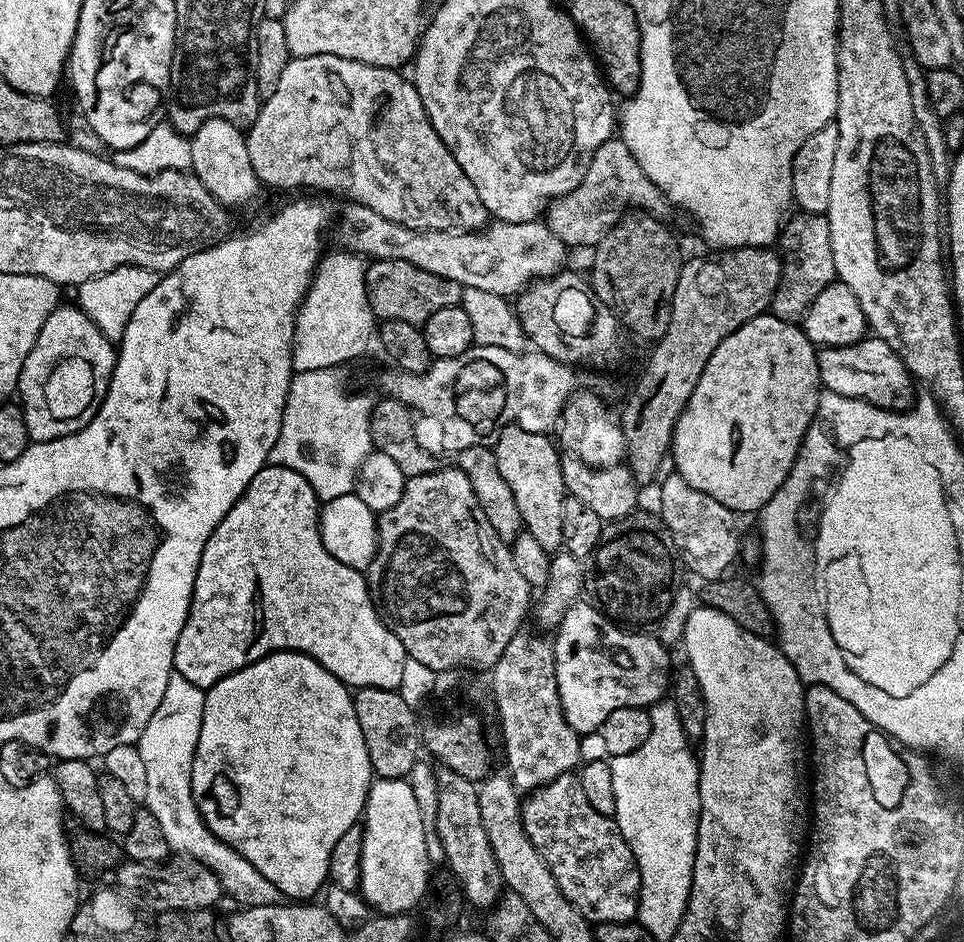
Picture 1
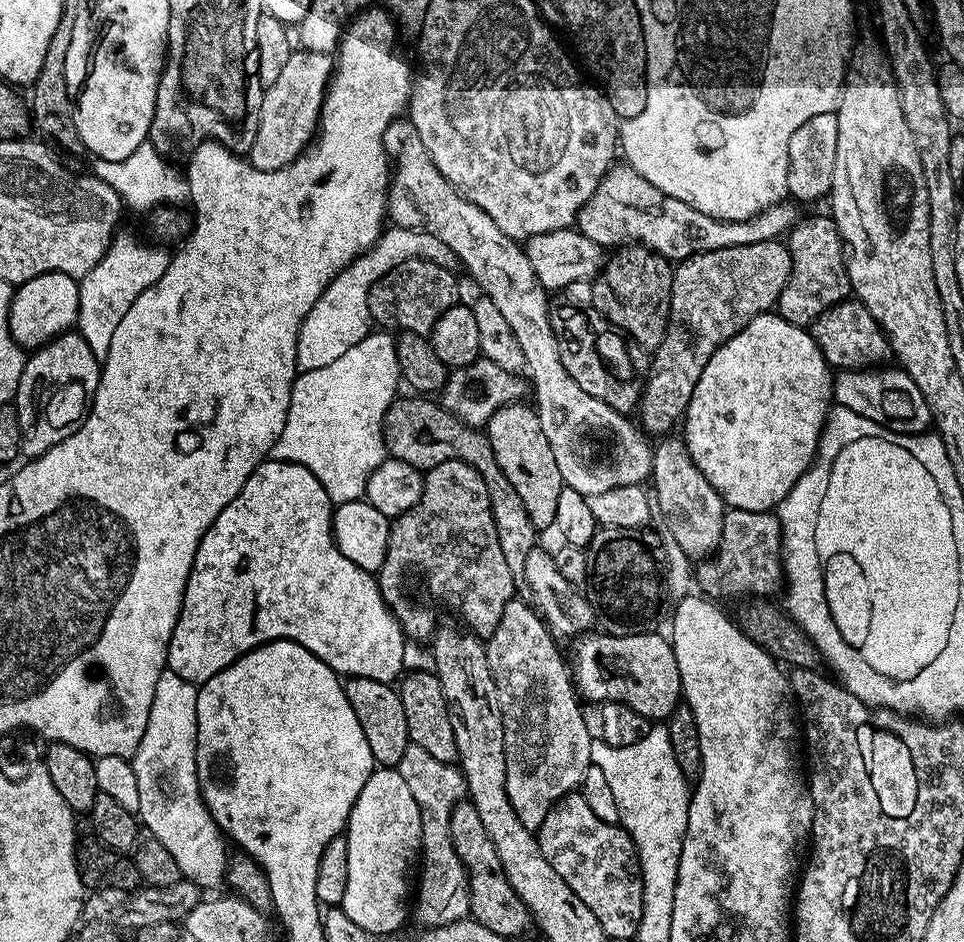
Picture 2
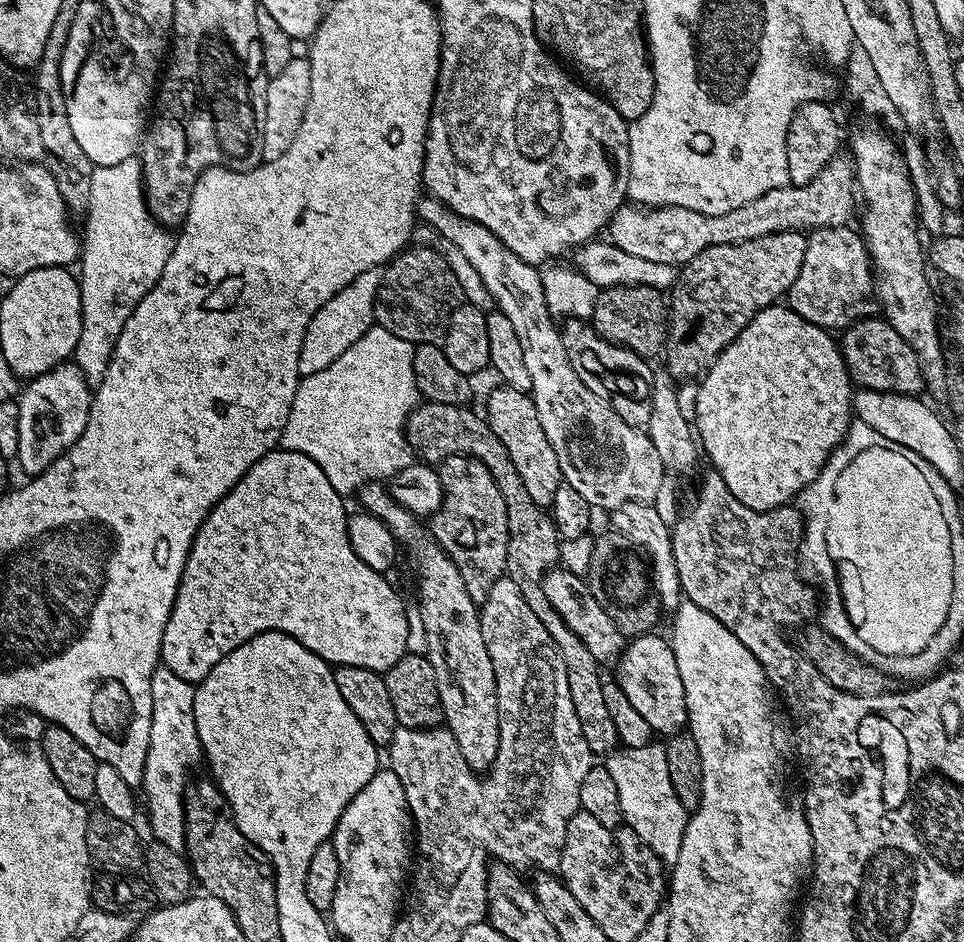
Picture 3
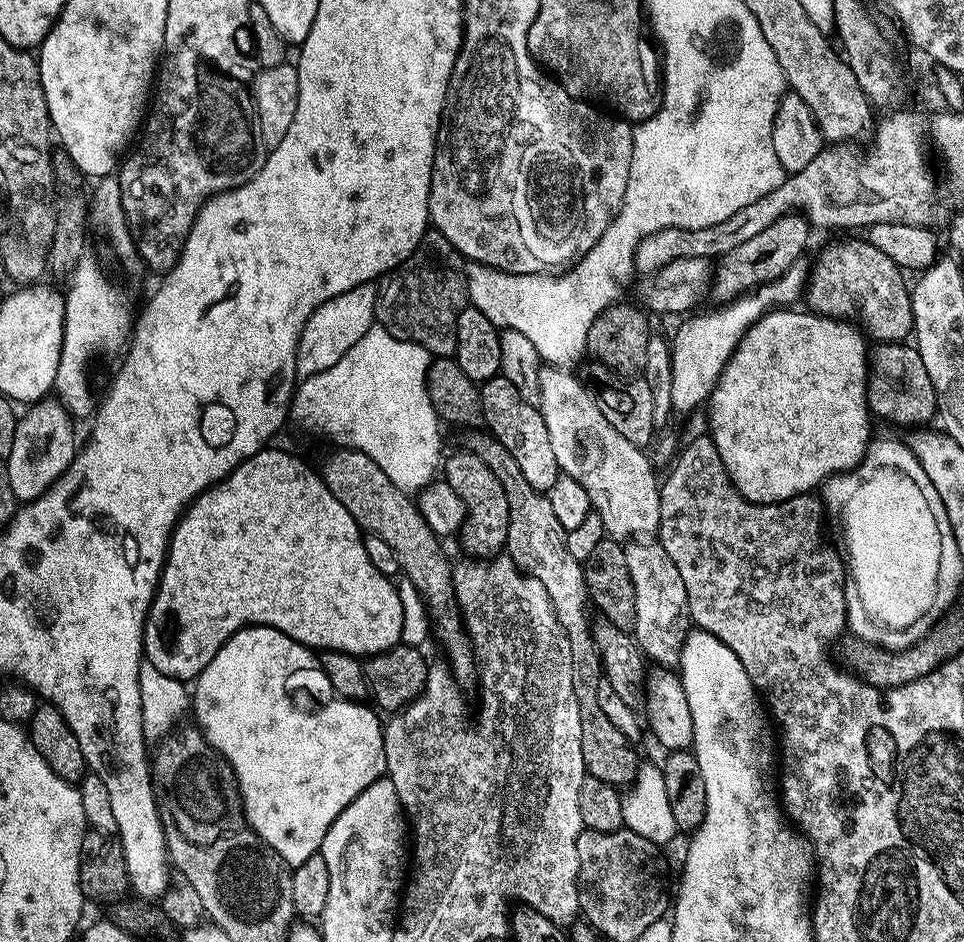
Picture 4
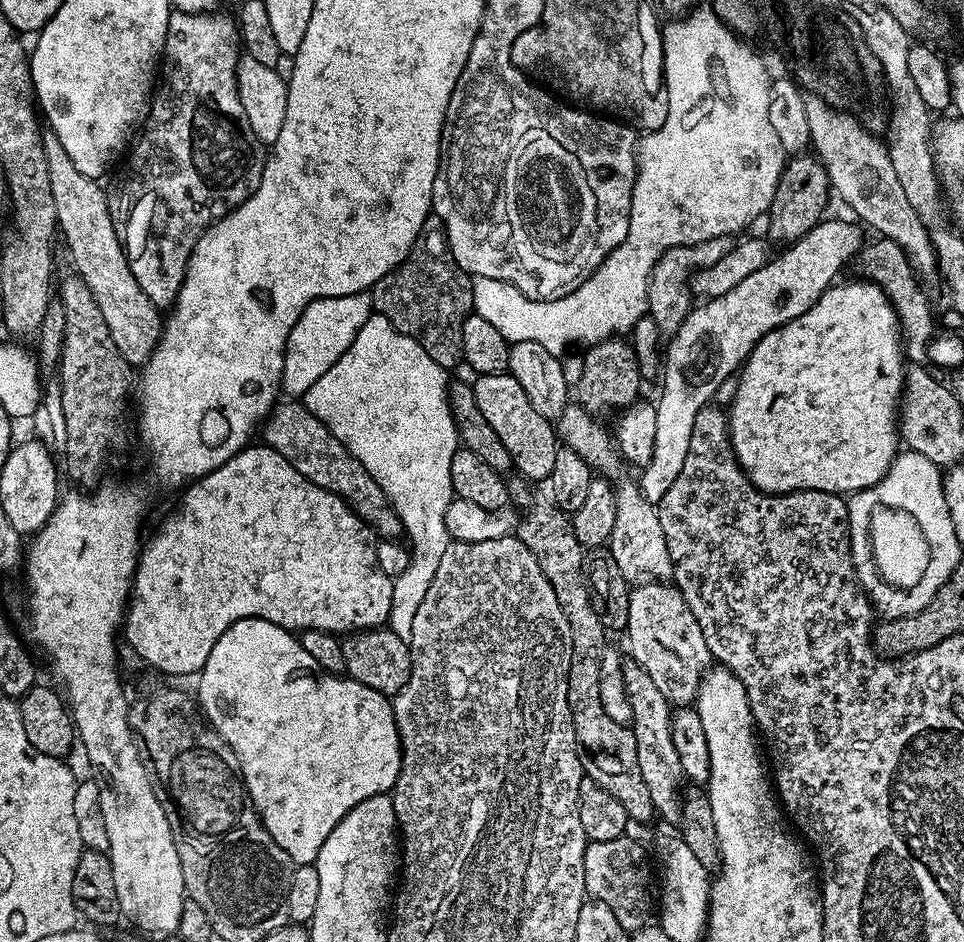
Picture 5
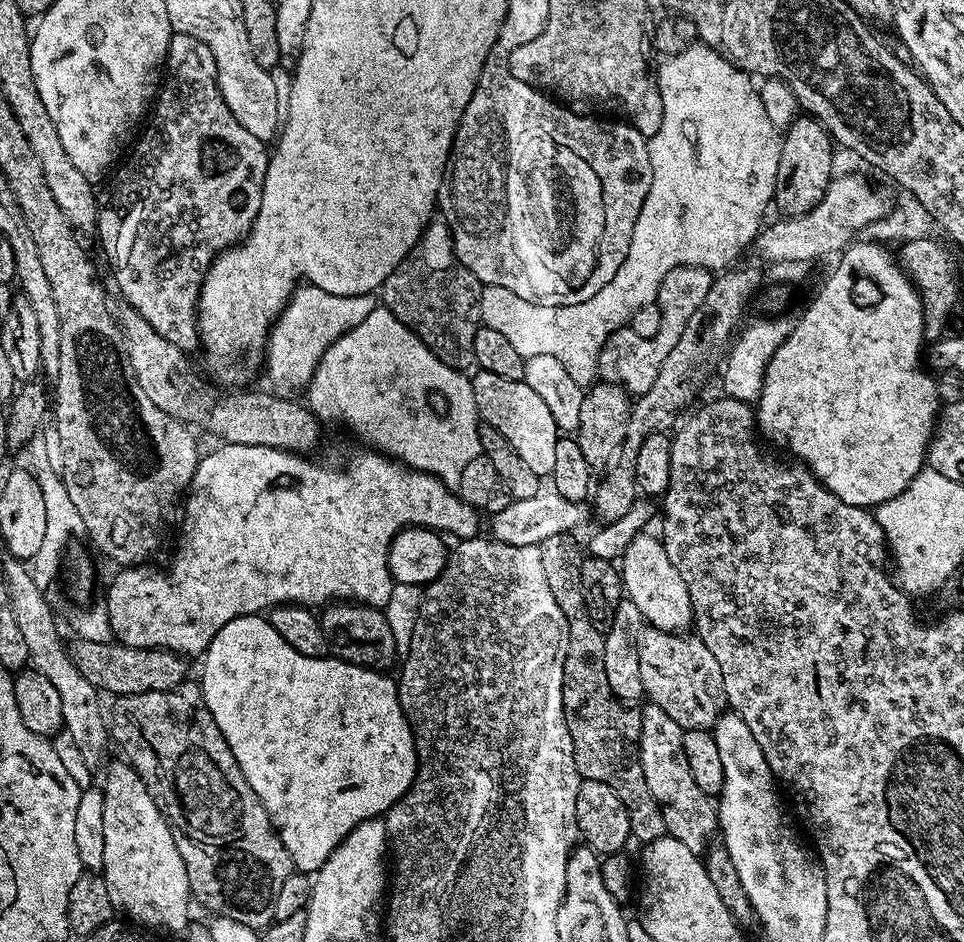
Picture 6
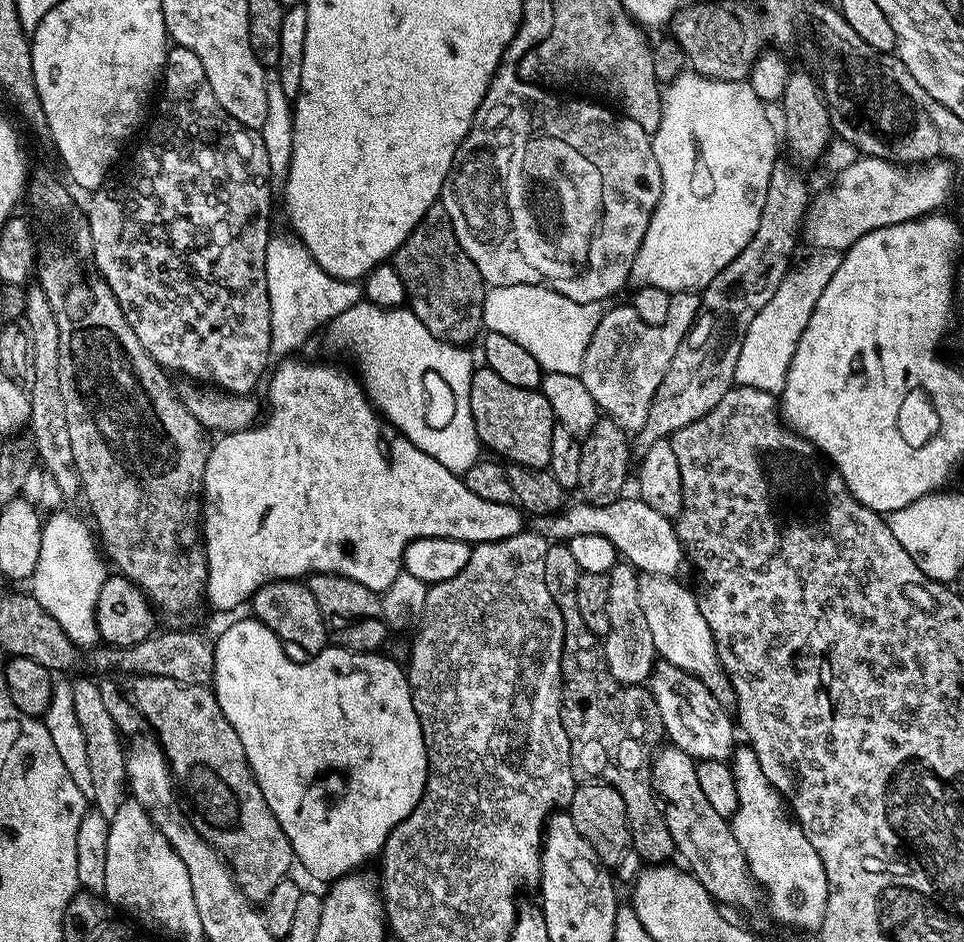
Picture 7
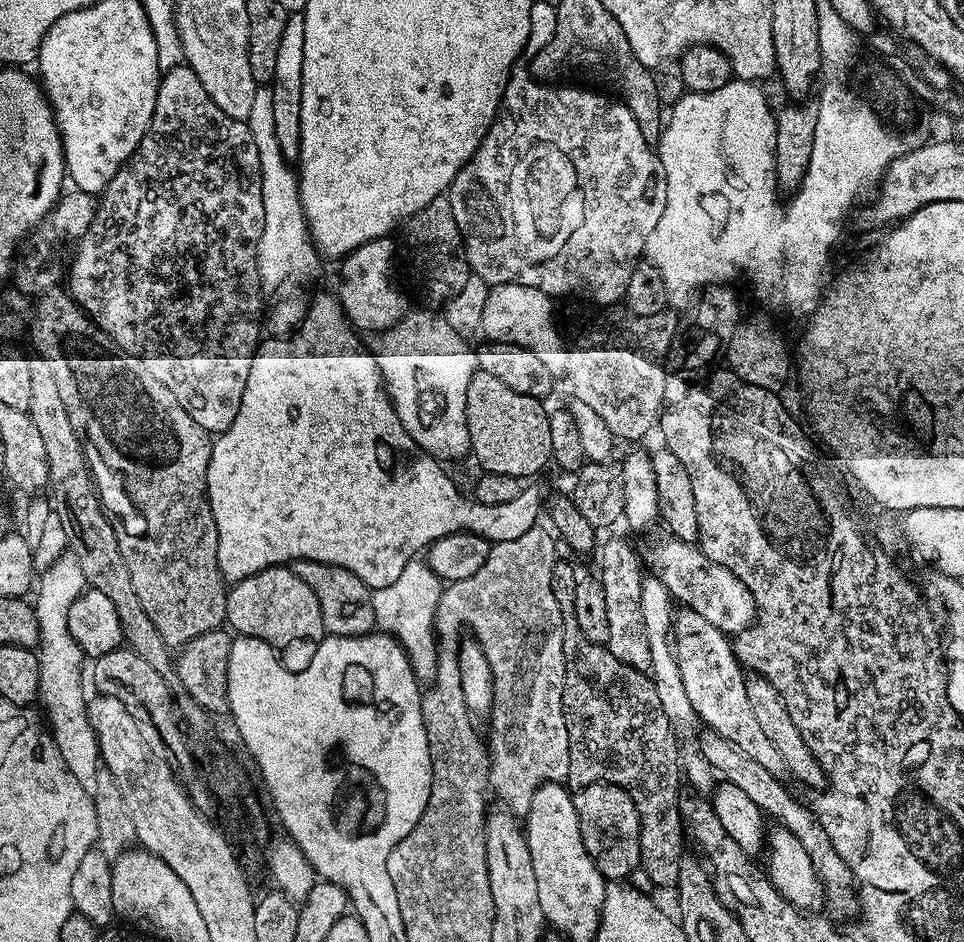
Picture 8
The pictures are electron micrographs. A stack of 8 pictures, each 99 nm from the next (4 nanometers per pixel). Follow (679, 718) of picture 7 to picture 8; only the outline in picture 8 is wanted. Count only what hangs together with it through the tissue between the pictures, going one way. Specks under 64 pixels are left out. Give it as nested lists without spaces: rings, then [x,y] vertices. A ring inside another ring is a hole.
[[[705,731],[699,737],[698,751],[700,755],[706,758],[706,762],[710,762],[713,770],[719,775],[720,772],[724,775],[721,777],[727,783],[738,786],[738,790],[750,797],[759,806],[761,812],[771,819],[773,816],[779,827],[790,830],[790,834],[794,834],[794,838],[798,838],[798,842],[802,842],[802,847],[805,848],[806,854],[810,854],[810,862],[814,862],[814,870],[818,874],[821,884],[824,885],[827,907],[832,907],[840,916],[848,916],[851,912],[853,915],[857,911],[858,900],[854,895],[852,872],[842,862],[842,858],[838,858],[834,848],[830,846],[830,838],[826,838],[826,830],[822,830],[822,826],[817,822],[811,807],[808,807],[805,803],[804,805],[799,804],[776,781],[779,779],[773,773],[767,772],[762,766],[758,766],[758,762],[754,762],[754,758],[742,754],[742,750],[738,750],[738,746],[726,742],[726,738],[722,738],[717,732]]]

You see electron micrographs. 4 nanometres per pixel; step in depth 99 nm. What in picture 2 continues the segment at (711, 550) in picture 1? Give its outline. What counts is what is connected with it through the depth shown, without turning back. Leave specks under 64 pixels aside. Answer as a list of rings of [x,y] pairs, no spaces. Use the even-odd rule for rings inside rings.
[[[666,436],[663,437],[654,447],[653,447],[653,455],[652,455],[652,474],[650,477],[651,484],[653,483],[656,486],[656,496],[654,492],[654,498],[656,501],[656,508],[657,511],[662,514],[662,518],[667,526],[666,529],[667,535],[670,535],[678,546],[682,547],[683,552],[690,560],[701,560],[705,559],[706,557],[712,555],[715,552],[717,546],[720,544],[721,540],[721,530],[722,526],[724,525],[724,514],[726,511],[726,505],[722,500],[721,496],[718,495],[717,491],[714,490],[712,486],[710,486],[709,482],[706,481],[705,475],[702,474],[700,470],[698,470],[695,462],[690,458],[688,454],[688,447],[685,446],[685,442],[681,437],[676,436]]]

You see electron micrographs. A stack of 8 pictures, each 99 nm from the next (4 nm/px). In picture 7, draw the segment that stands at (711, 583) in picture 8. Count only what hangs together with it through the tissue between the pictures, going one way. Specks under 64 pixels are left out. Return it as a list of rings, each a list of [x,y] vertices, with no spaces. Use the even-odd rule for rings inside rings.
[[[621,498],[609,504],[569,503],[563,510],[537,519],[535,531],[552,542],[569,542],[576,535],[594,534],[609,539],[617,553],[633,568],[650,576],[679,577],[680,567],[685,567],[684,545],[676,533],[671,519],[638,498]]]

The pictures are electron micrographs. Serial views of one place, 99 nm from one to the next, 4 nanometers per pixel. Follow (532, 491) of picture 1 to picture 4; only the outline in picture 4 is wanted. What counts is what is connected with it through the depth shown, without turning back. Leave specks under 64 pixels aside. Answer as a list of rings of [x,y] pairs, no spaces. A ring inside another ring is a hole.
[[[503,374],[483,381],[479,389],[487,431],[491,432],[492,437],[498,442],[502,442],[506,450],[510,450],[510,455],[514,457],[514,462],[518,462],[526,482],[530,482],[534,490],[547,494],[550,486],[554,486],[554,482],[562,473],[558,466],[558,458],[554,458],[550,434],[546,431],[546,422],[542,418],[539,407],[526,402],[526,398],[518,394],[514,382],[510,382]]]

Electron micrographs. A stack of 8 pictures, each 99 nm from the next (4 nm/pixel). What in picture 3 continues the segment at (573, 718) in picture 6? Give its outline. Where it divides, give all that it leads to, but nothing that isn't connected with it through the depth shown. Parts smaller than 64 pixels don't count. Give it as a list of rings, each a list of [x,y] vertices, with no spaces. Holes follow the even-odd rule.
[[[417,403],[411,414],[408,415],[408,421],[404,427],[408,444],[421,461],[433,466],[439,465],[440,461],[445,460],[447,456],[474,458],[478,462],[482,462],[482,466],[486,466],[486,470],[490,470],[494,482],[498,482],[498,490],[502,490],[502,502],[506,502],[506,518],[508,519],[508,553],[504,567],[507,579],[512,580],[514,586],[518,586],[518,590],[522,590],[522,598],[526,598],[526,606],[530,606],[530,610],[534,610],[534,614],[538,617],[538,622],[542,622],[542,626],[546,626],[550,638],[554,638],[554,646],[558,646],[558,654],[562,654],[562,662],[566,662],[566,682],[570,682],[570,702],[574,702],[574,714],[578,714],[578,722],[582,722],[582,738],[586,738],[586,746],[590,746],[590,750],[594,754],[600,754],[600,752],[607,754],[617,747],[618,741],[614,730],[614,721],[610,719],[610,713],[606,710],[606,698],[602,698],[602,690],[605,686],[605,681],[600,680],[602,665],[594,658],[594,654],[590,654],[590,650],[586,650],[586,646],[582,646],[578,634],[574,634],[574,630],[570,630],[570,626],[566,626],[566,622],[562,620],[562,614],[558,614],[558,610],[554,610],[554,606],[546,598],[546,590],[542,588],[544,575],[551,568],[557,567],[559,561],[561,538],[556,529],[556,523],[553,522],[546,509],[538,506],[538,502],[534,502],[534,498],[530,498],[530,493],[526,491],[526,485],[522,483],[522,478],[518,475],[518,469],[514,466],[514,462],[510,462],[510,454],[506,454],[506,446],[502,446],[498,434],[494,434],[494,430],[490,430],[487,419],[481,413],[479,416],[470,409],[471,407],[459,404]]]

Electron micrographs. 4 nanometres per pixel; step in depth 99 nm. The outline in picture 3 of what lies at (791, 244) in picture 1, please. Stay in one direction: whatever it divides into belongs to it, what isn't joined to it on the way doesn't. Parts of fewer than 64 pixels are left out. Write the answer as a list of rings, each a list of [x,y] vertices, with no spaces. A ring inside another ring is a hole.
[[[841,226],[813,228],[807,237],[806,258],[802,258],[798,278],[794,278],[794,286],[788,291],[787,307],[806,318],[806,322],[829,330],[843,330],[856,320],[875,317],[878,312],[876,281],[863,235],[852,226]]]

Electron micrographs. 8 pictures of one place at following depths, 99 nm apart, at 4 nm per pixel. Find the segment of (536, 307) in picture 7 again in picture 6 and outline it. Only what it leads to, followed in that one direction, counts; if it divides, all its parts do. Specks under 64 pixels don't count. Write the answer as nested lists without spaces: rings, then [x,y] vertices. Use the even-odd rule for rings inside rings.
[[[626,254],[626,262],[618,266],[618,274],[586,302],[574,306],[538,306],[510,294],[502,286],[484,286],[480,289],[480,318],[483,327],[498,330],[514,345],[514,350],[525,358],[534,354],[550,354],[558,358],[570,373],[570,378],[582,386],[588,386],[597,379],[598,361],[605,351],[610,334],[625,327],[633,318],[635,311],[647,304],[656,303],[654,288],[644,280],[646,268],[634,266],[644,264],[634,254]]]

